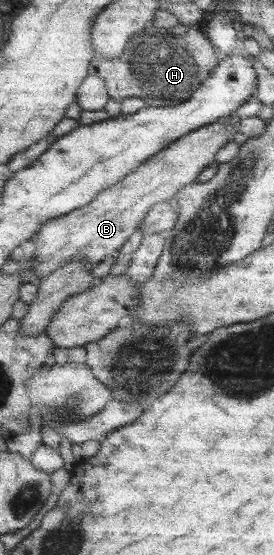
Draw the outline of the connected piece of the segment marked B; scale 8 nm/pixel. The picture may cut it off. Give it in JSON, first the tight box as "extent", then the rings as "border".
{"extent":[33,116,238,279],"border":[[[229,116],[211,126],[193,131],[150,159],[121,183],[103,191],[87,207],[47,223],[33,239],[37,242],[37,250],[33,256],[36,259],[36,277],[43,279],[75,261],[95,267],[105,257],[115,255],[119,249],[123,249],[125,243],[142,229],[149,212],[157,204],[173,201],[182,189],[197,183],[201,175],[217,162],[219,151],[237,139],[238,129],[232,125],[234,124]]]}

